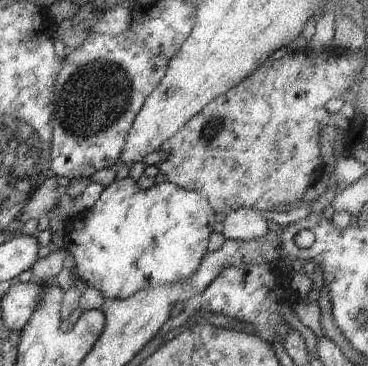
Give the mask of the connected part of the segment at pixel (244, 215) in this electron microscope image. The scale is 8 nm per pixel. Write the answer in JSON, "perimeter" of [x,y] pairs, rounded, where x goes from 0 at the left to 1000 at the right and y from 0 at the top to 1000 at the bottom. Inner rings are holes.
{"perimeter":[[[649,571],[614,590],[603,617],[611,653],[679,658],[717,650],[734,620],[726,601],[701,574]]]}

